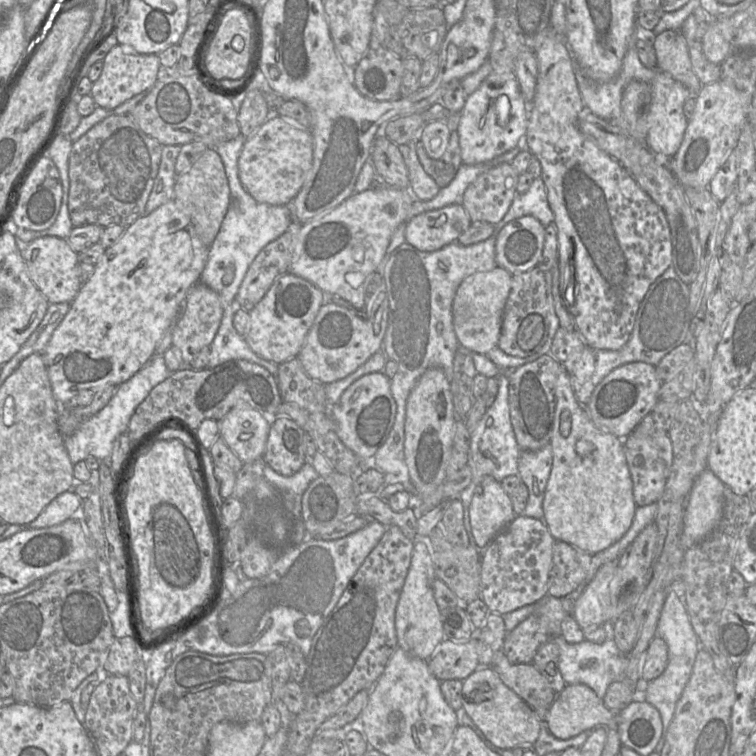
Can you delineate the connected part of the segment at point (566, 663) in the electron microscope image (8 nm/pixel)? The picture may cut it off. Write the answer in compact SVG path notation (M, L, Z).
M559 636L549 642L555 642L559 647L560 655L558 666L566 685L579 683L585 684L589 686L591 689L593 689L599 698L603 699L603 697L606 694L607 688L611 683L617 680L624 679L625 671L629 661L628 654L622 653L618 649L615 641L612 638L608 638L603 643L593 643L584 640L580 643L572 644L568 643L562 636Z

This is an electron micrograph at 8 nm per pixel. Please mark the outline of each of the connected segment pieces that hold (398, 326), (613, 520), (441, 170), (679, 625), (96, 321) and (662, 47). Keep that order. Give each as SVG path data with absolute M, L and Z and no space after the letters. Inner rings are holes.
M542 178L533 181L523 194L516 194L503 219L495 224L493 234L486 240L469 246L453 242L439 250L421 251L404 242L388 255L381 266L385 281L389 305L389 320L382 343L382 351L387 359L397 363L397 372L391 379L391 393L397 405L397 413L391 432L382 446L377 450L366 467L373 467L384 474L393 474L398 483L389 484L379 492L378 496L387 500L391 495L404 491L410 484L408 466L404 456L404 425L408 396L421 375L430 368L440 368L451 381L456 372L453 360L459 342L454 331L452 304L461 282L477 272L493 270L495 261L495 244L500 230L509 222L530 215L544 226L554 223L547 190Z
M561 371L557 378L555 397L555 424L550 442L553 463L543 500L544 523L555 540L595 554L610 547L628 531L637 507L623 439L593 423L585 404L577 400L567 371Z
M457 130L451 133L447 149L440 159L429 157L420 140L417 142L416 152L423 169L440 188L447 186L454 179L462 164Z
M675 579L670 585L656 627L656 635L660 636L668 647L668 663L664 672L657 678L644 682L640 679L637 685L637 698L652 704L660 713L663 734L667 735L668 726L682 692L688 683L696 655L701 648L699 639L691 625L686 607L683 602L684 584L681 579Z
M174 198L159 206L154 211L136 219L126 227L120 239L113 246L106 248L104 254L95 264L94 274L88 281L83 283L79 293L70 303L68 313L55 329L50 341L41 353L48 371L53 395L61 407L72 404L74 398L82 390L91 389L96 391L110 385L119 386L135 375L154 356L156 346L164 332L174 318L179 318L189 289L200 280L207 261L208 248L204 246L194 233L190 216Z
M664 30L656 35L653 48L657 69L670 74L683 83L692 96L696 96L703 85L693 71L683 35L676 30Z

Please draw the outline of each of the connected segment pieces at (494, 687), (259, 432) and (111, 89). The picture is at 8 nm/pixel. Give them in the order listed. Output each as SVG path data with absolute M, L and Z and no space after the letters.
M491 668L477 669L463 680L463 708L483 734L498 748L510 749L533 745L538 739L542 720Z
M248 407L232 409L219 422L219 437L243 462L264 455L272 420L258 410Z
M117 44L103 59L99 78L92 82L90 95L96 106L113 109L143 91L149 91L157 82L160 60L157 54L140 54L132 48Z

